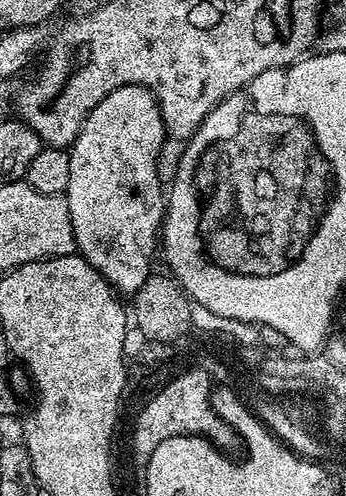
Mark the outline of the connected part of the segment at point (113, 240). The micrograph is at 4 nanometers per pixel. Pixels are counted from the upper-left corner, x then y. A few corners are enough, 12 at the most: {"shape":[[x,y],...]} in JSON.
{"shape":[[113,89],[69,148],[78,254],[123,297],[153,274],[168,138]]}

